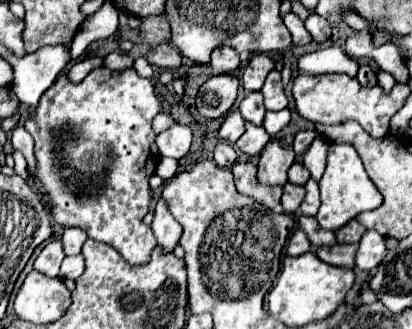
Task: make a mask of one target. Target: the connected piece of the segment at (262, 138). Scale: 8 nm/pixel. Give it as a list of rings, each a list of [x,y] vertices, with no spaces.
[[[245,124],[245,134],[237,140],[237,146],[249,156],[257,156],[257,154],[261,154],[261,150],[265,148],[267,142],[269,142],[269,134],[265,132],[263,126]]]

